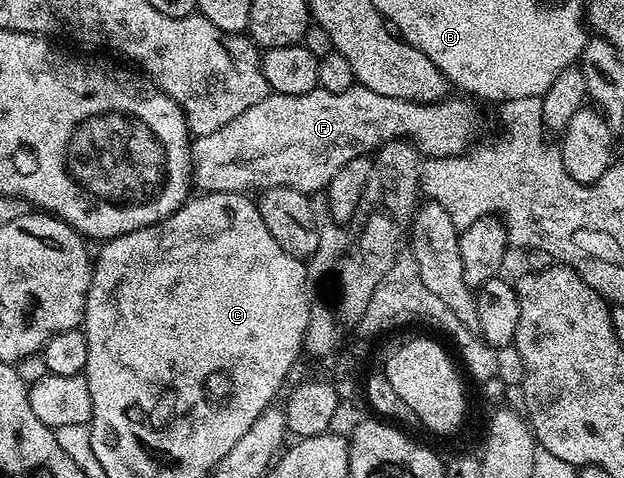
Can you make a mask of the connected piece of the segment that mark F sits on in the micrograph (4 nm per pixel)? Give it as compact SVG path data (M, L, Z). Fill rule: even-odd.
M358 84L349 87L343 92L329 92L328 90L320 90L318 88L305 92L301 96L289 96L288 94L268 93L265 100L261 100L257 104L253 104L253 108L249 108L245 112L241 112L241 116L237 116L233 120L229 120L229 124L225 124L221 128L217 128L217 132L209 132L208 134L198 135L194 139L191 148L191 160L193 163L193 182L200 191L214 192L217 190L234 190L247 188L243 186L259 186L258 188L270 188L273 186L284 186L285 188L293 188L308 196L314 195L314 190L322 191L328 184L329 180L342 166L347 166L349 160L354 158L362 158L370 155L372 152L384 146L387 142L396 140L406 140L415 145L420 155L427 158L453 158L456 154L467 153L469 147L476 141L475 133L479 130L479 114L475 111L475 106L470 97L459 96L463 98L454 98L448 96L440 98L438 102L415 102L412 98L398 98L397 96L383 96L381 92L375 92L365 86Z

